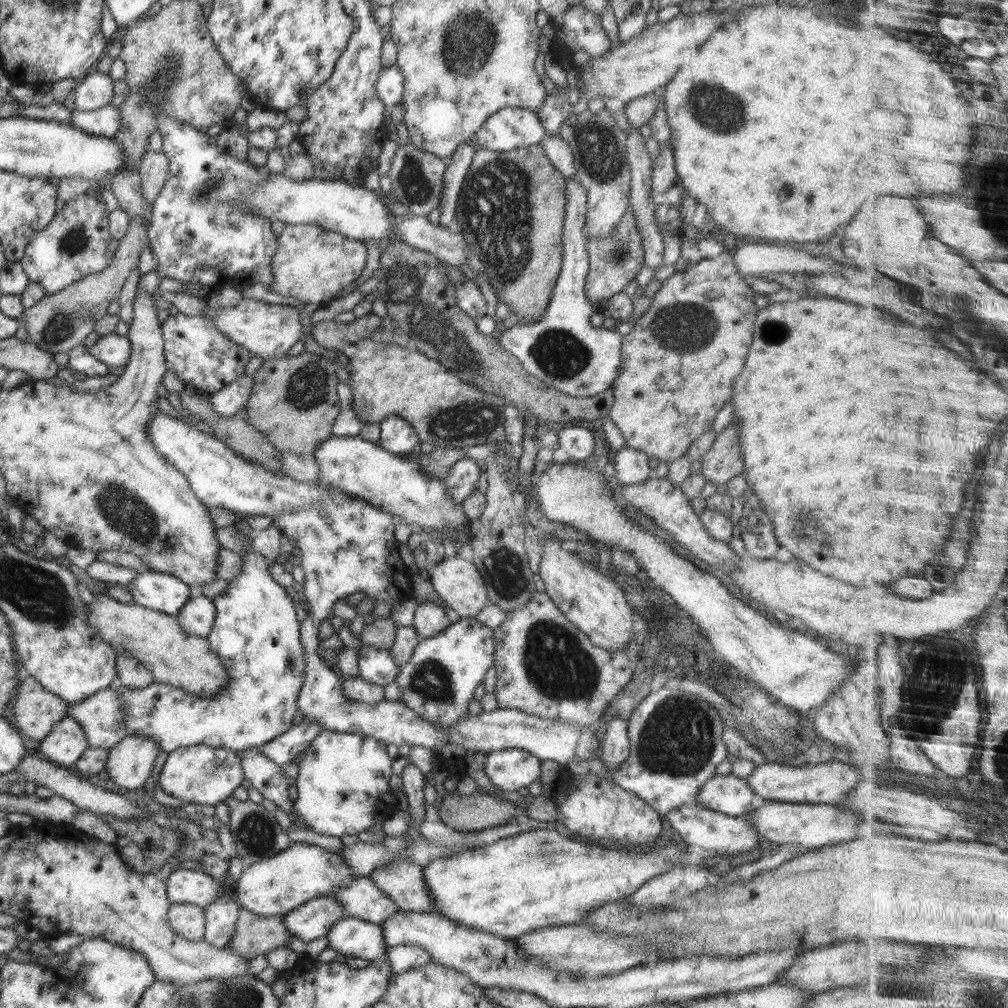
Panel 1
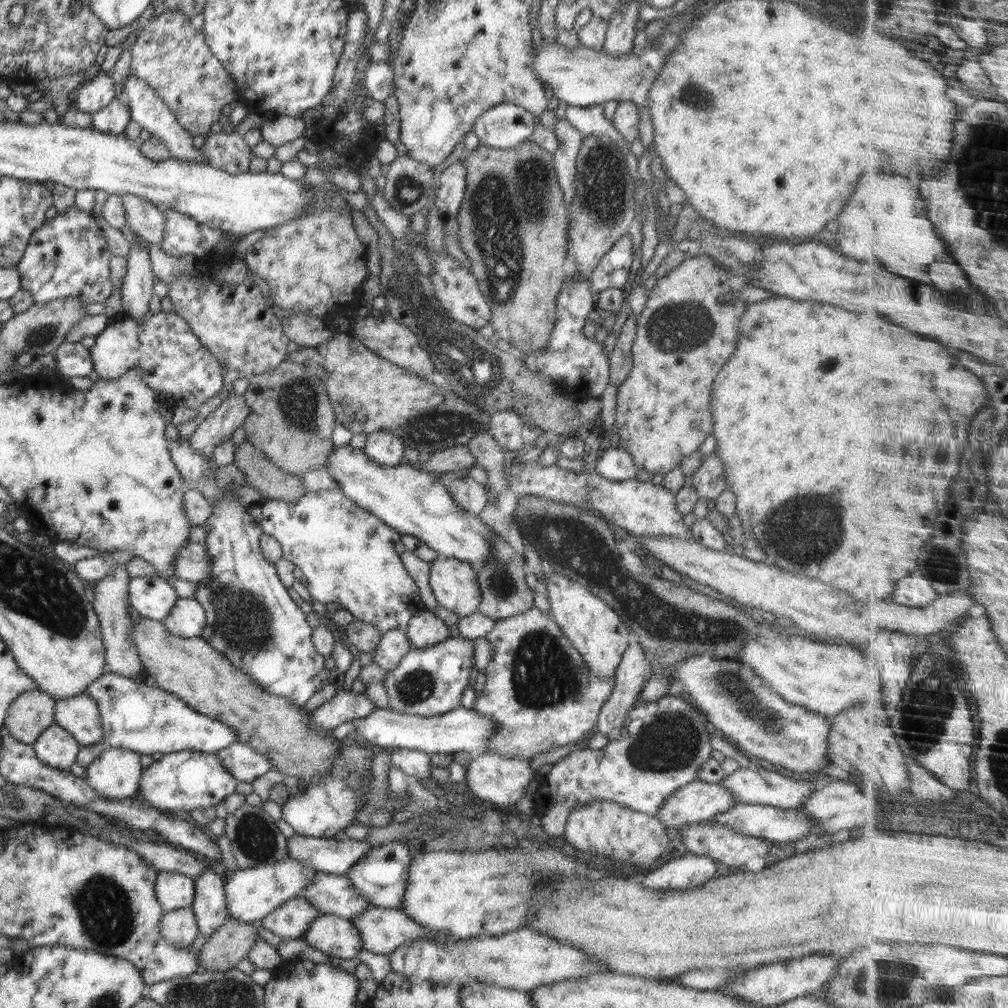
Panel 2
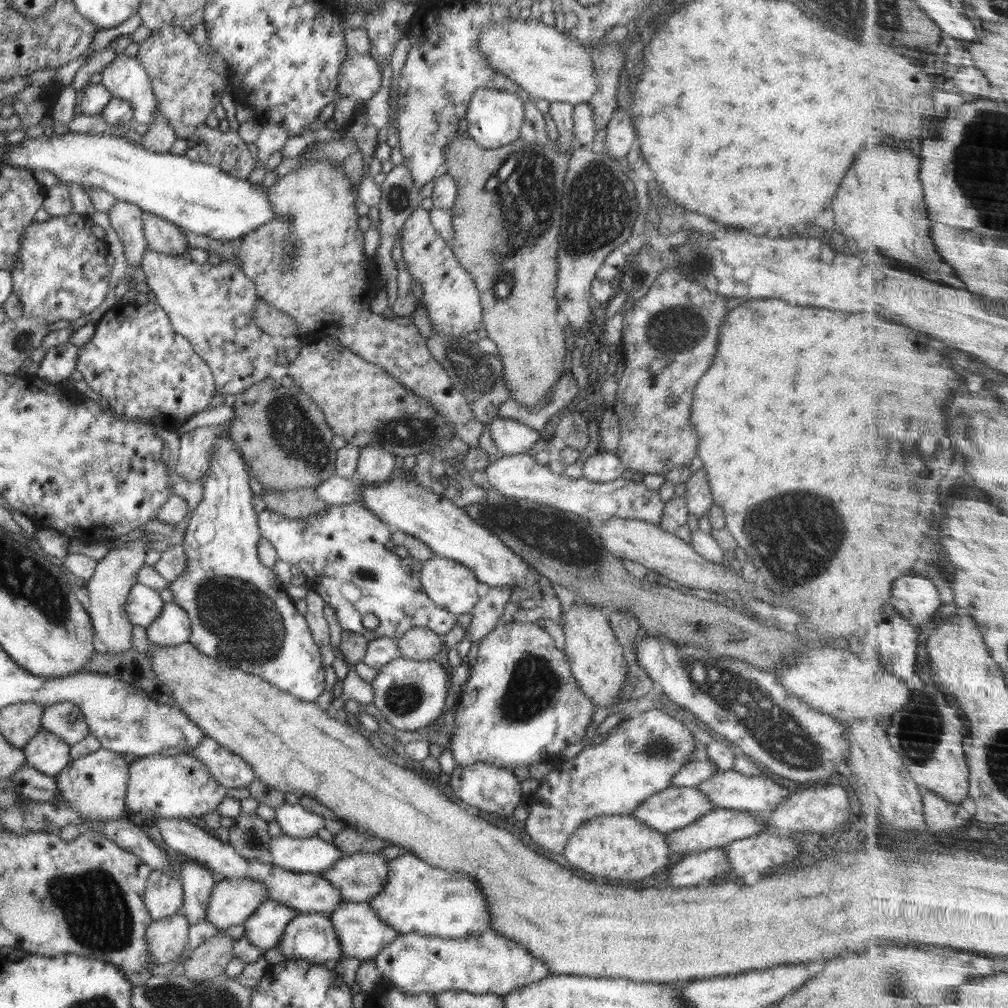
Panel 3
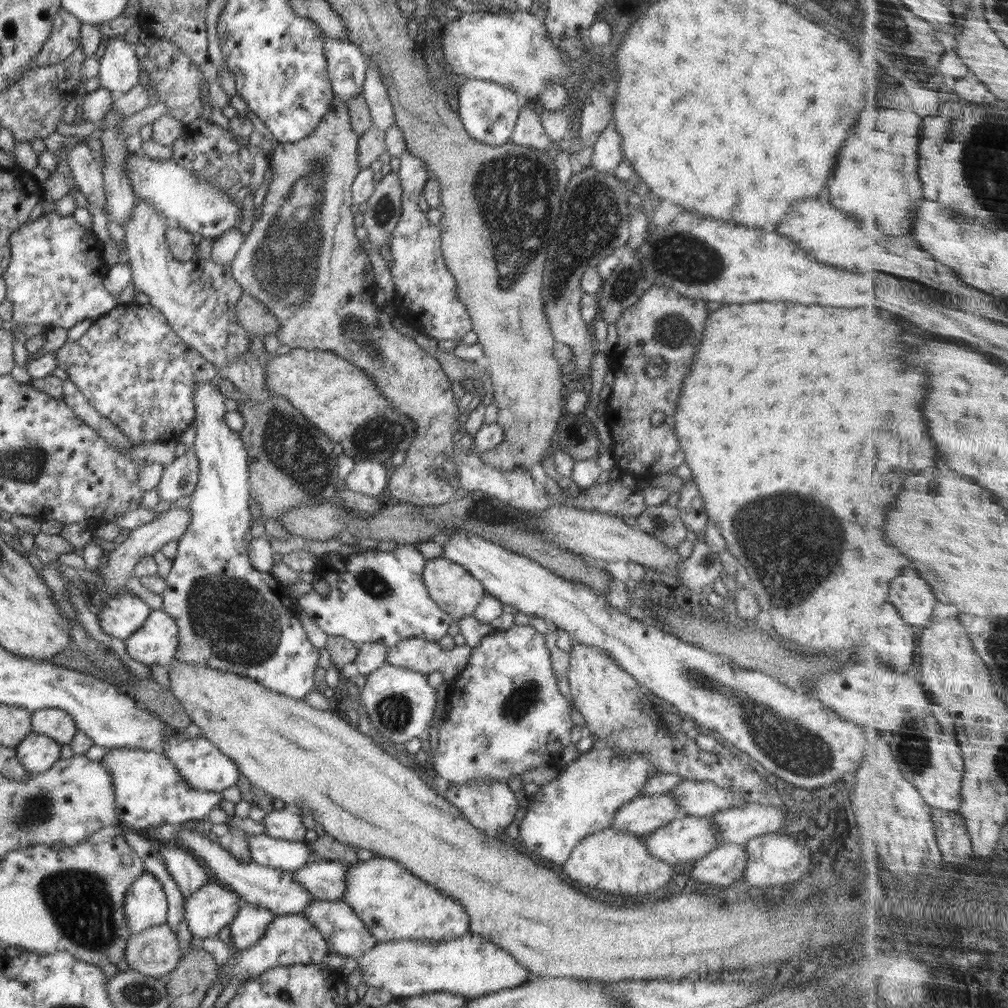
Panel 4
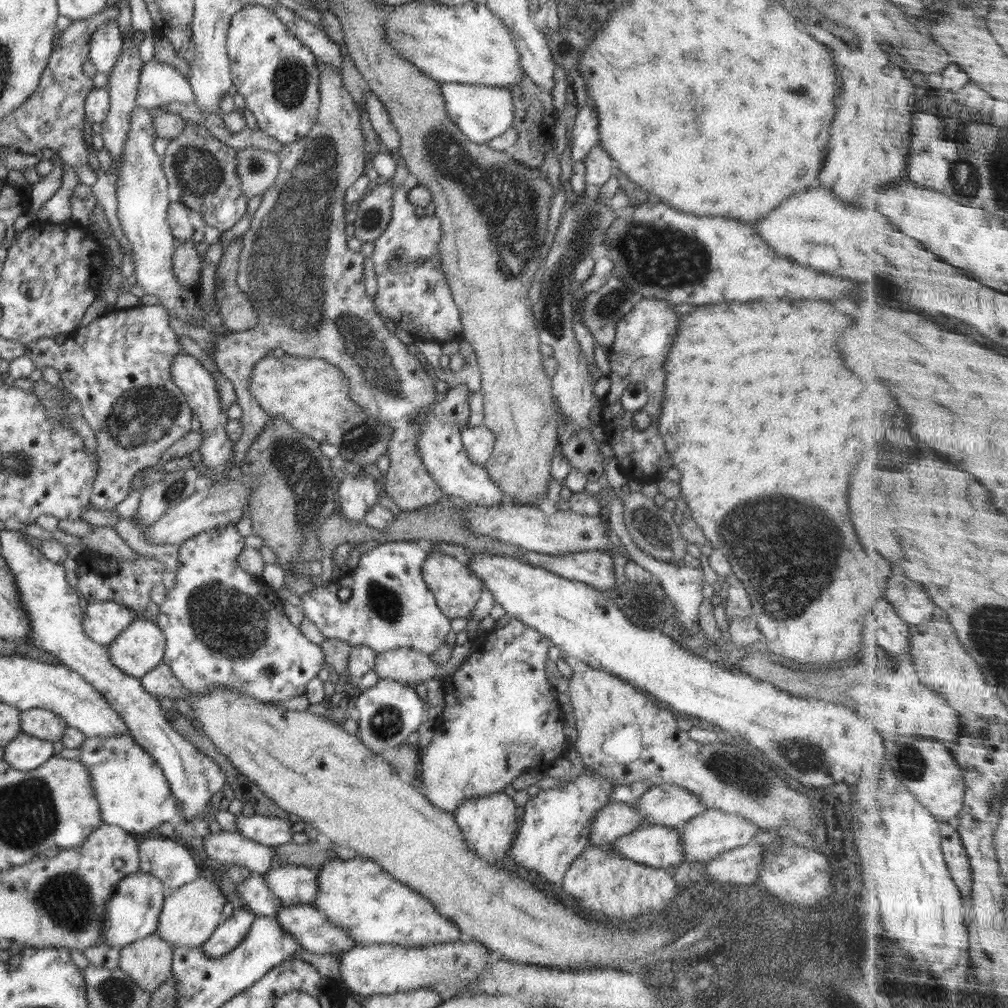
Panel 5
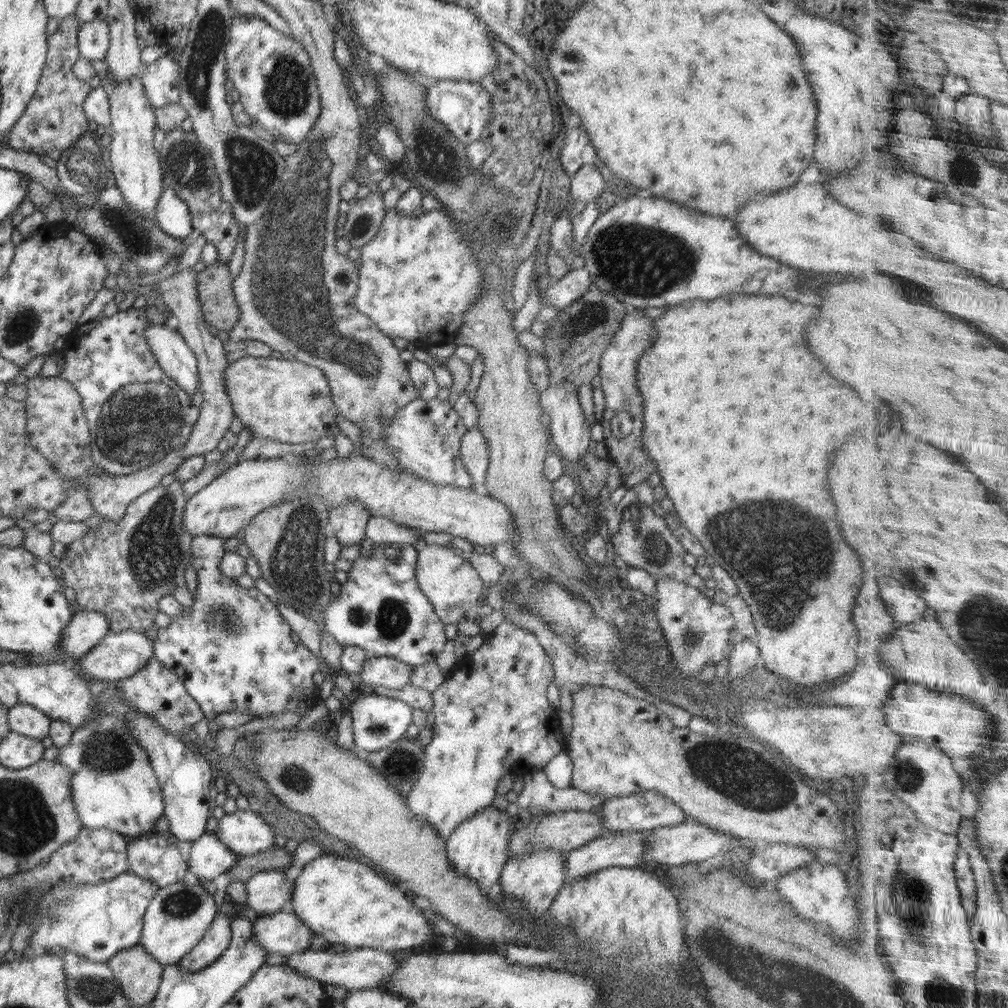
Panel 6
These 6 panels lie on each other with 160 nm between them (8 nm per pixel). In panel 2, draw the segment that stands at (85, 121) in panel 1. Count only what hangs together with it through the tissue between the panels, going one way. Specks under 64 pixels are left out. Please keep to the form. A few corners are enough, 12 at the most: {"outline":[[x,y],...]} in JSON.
{"outline":[[123,99],[92,112],[92,128],[122,135],[131,121]]}

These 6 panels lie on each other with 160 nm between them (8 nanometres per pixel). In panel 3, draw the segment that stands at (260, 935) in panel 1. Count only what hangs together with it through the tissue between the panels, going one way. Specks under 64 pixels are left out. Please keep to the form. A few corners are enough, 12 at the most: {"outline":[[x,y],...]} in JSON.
{"outline":[[218,930],[183,962],[198,983],[223,974],[234,942]]}

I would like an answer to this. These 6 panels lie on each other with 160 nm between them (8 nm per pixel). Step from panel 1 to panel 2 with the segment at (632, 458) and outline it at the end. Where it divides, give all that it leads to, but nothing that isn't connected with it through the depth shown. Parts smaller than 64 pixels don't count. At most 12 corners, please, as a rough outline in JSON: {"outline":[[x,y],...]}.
{"outline":[[610,447],[597,460],[596,473],[613,481],[634,479],[630,453]]}

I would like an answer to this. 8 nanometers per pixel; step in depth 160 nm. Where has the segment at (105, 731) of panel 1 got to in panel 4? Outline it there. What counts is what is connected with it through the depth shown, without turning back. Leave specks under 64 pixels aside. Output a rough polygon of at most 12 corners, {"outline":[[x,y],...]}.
{"outline":[[59,708],[31,711],[31,730],[61,746],[78,732]]}

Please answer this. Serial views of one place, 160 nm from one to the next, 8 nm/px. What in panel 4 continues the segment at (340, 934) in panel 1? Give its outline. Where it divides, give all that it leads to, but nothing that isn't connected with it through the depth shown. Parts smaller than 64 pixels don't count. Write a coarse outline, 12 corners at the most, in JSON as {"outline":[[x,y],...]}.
{"outline":[[303,913],[274,915],[264,936],[230,957],[227,984],[274,967],[326,962]]}

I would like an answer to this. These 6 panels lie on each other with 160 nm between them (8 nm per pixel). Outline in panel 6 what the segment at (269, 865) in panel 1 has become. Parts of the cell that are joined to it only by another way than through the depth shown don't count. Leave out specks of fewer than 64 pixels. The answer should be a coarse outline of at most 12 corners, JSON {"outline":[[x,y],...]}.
{"outline":[[202,885],[160,887],[139,944],[177,964],[219,914]]}

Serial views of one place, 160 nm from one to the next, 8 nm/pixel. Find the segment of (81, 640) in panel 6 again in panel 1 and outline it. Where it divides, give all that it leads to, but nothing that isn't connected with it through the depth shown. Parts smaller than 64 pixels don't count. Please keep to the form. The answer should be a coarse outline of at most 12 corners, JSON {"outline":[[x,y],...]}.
{"outline":[[152,570],[125,587],[136,604],[174,616],[194,593]]}

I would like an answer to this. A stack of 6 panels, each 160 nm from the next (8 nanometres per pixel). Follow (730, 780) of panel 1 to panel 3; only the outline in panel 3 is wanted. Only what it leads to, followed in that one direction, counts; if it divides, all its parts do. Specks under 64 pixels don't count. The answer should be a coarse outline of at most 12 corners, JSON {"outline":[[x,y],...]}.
{"outline":[[692,786],[650,795],[631,815],[661,833],[684,828],[710,812]]}

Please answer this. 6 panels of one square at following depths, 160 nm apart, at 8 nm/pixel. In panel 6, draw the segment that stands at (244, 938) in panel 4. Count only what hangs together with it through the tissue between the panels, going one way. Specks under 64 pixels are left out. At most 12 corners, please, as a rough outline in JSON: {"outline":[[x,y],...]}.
{"outline":[[217,914],[204,938],[179,960],[197,972],[230,945],[232,916]]}

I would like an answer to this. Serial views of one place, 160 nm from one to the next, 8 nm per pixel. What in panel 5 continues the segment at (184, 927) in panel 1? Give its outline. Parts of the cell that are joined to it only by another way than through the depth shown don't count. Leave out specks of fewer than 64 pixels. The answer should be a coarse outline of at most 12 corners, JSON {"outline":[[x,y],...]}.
{"outline":[[153,933],[119,948],[119,968],[152,993],[174,947]]}

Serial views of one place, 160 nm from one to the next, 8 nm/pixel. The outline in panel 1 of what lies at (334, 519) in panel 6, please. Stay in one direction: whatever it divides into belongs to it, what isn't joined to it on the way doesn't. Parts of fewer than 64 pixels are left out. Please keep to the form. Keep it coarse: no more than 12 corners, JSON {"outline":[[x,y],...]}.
{"outline":[[398,416],[380,423],[376,444],[394,455],[420,444],[412,425]]}

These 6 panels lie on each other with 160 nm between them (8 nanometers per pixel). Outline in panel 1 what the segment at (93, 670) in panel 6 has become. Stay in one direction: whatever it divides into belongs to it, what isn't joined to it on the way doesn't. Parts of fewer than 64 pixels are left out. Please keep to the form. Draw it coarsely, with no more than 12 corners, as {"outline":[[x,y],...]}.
{"outline":[[193,593],[175,617],[184,632],[207,638],[212,599]]}

